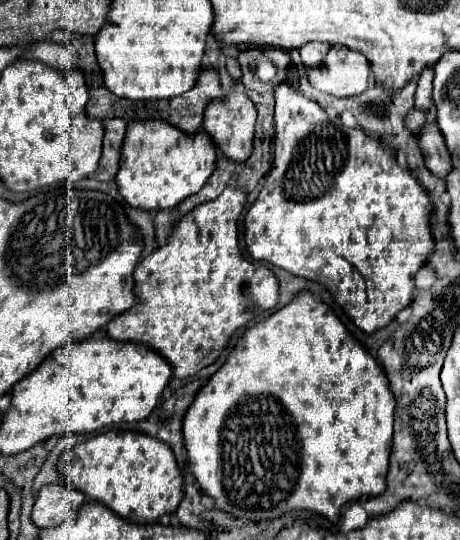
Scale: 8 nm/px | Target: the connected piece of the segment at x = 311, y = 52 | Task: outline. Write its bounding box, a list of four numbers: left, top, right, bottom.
[299,42,329,68]

